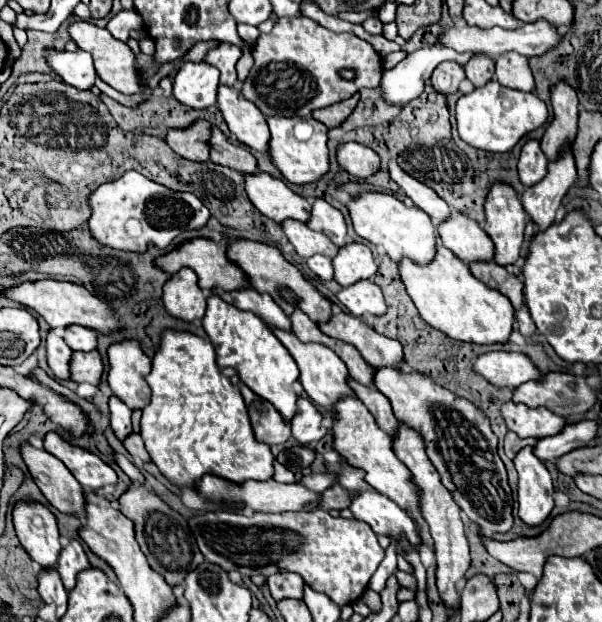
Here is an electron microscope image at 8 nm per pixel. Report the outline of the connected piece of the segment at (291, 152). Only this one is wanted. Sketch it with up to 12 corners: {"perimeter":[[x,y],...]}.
{"perimeter":[[269,116],[267,156],[293,184],[329,170],[327,126],[309,118],[313,134],[295,138],[303,118]]}

